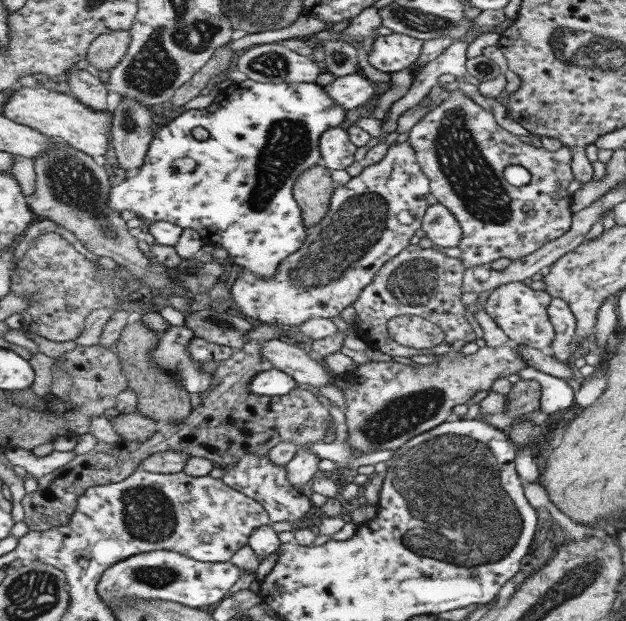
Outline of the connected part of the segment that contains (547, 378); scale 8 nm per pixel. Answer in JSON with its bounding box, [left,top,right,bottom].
[516,366,576,415]

